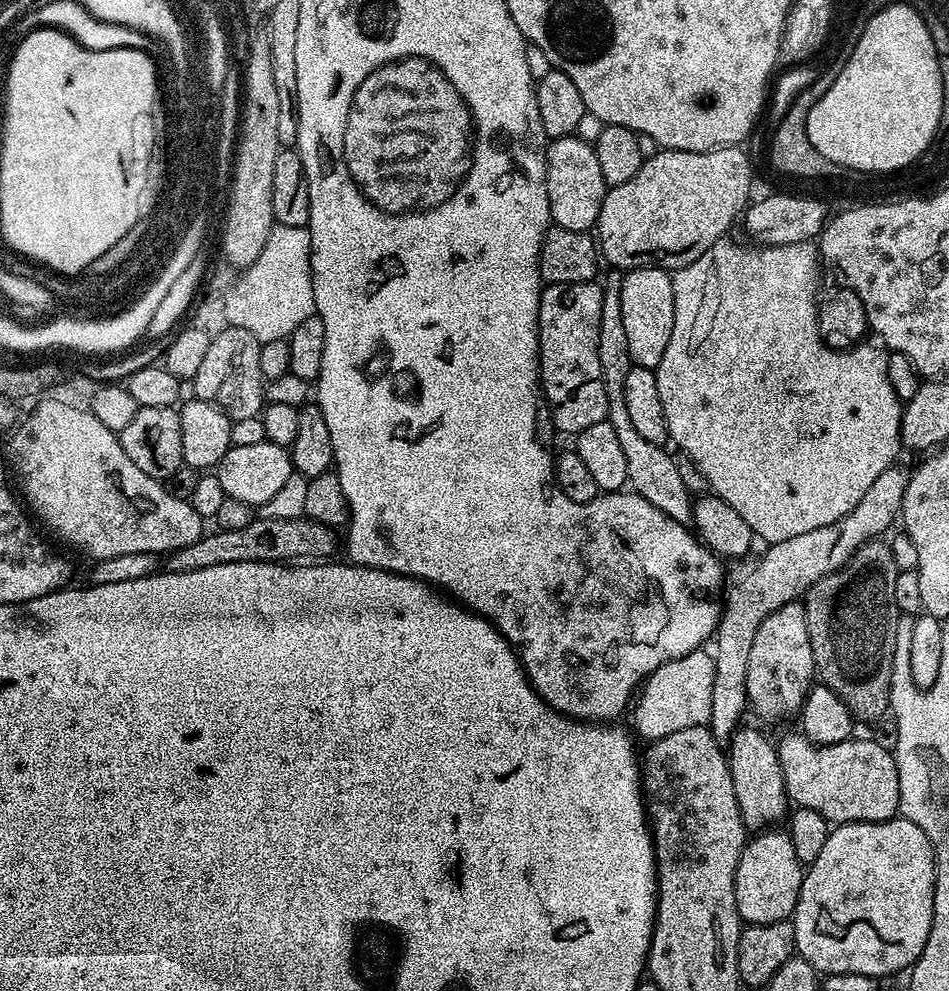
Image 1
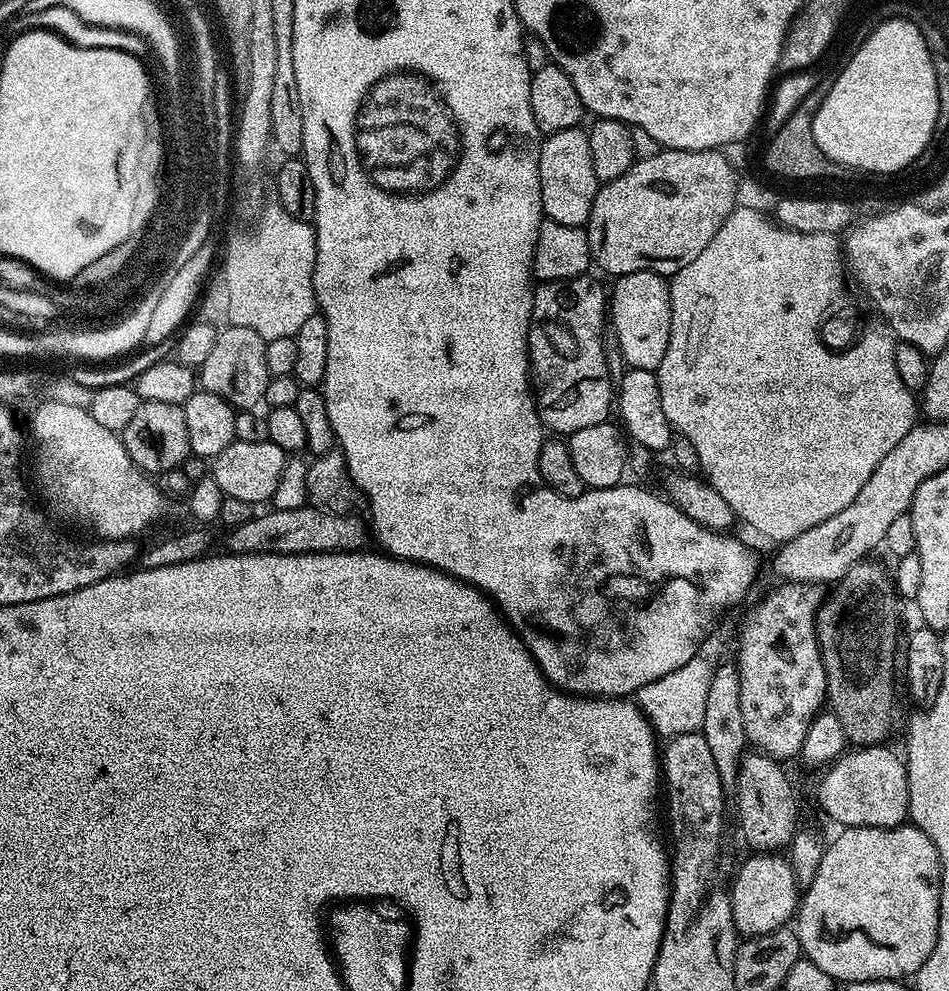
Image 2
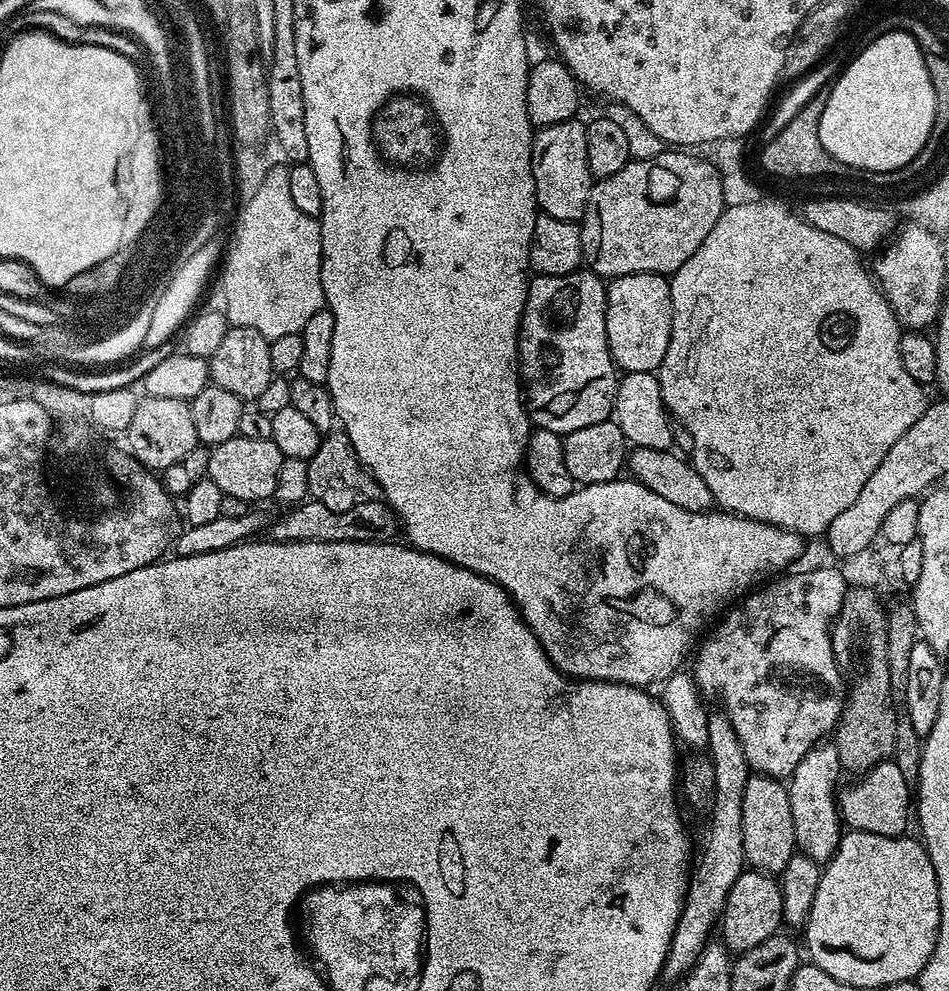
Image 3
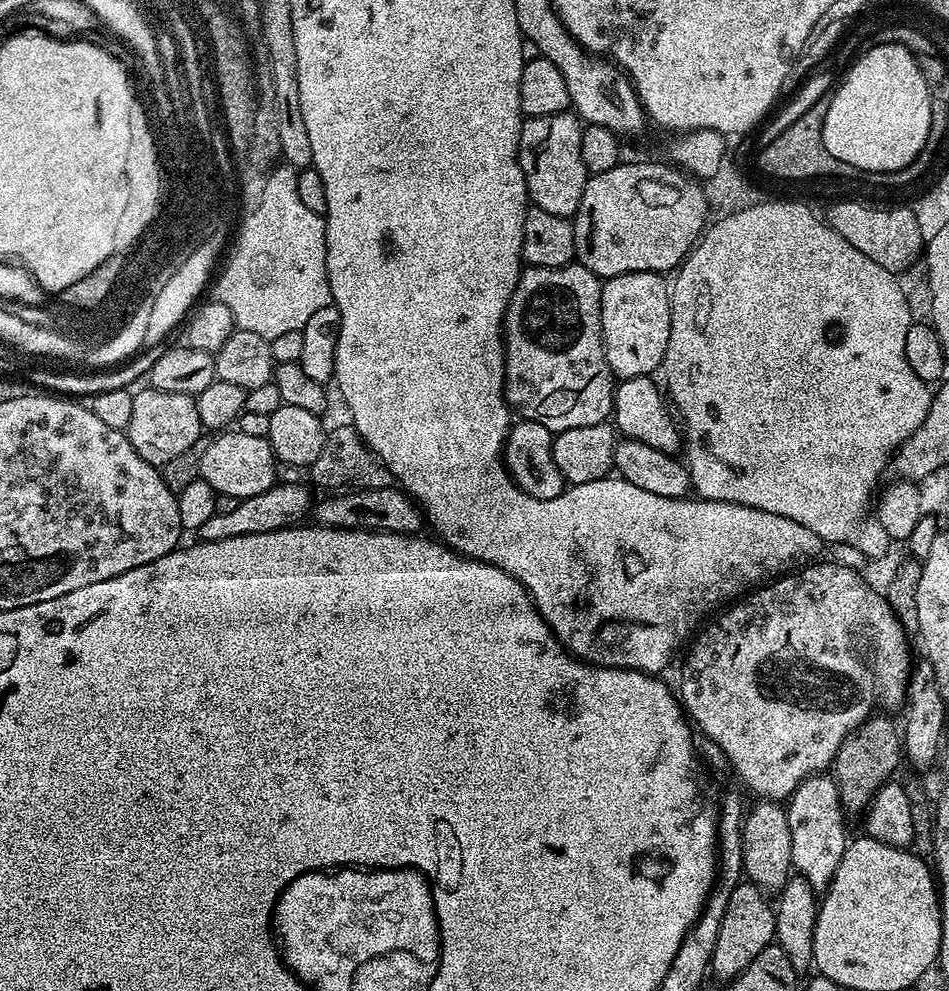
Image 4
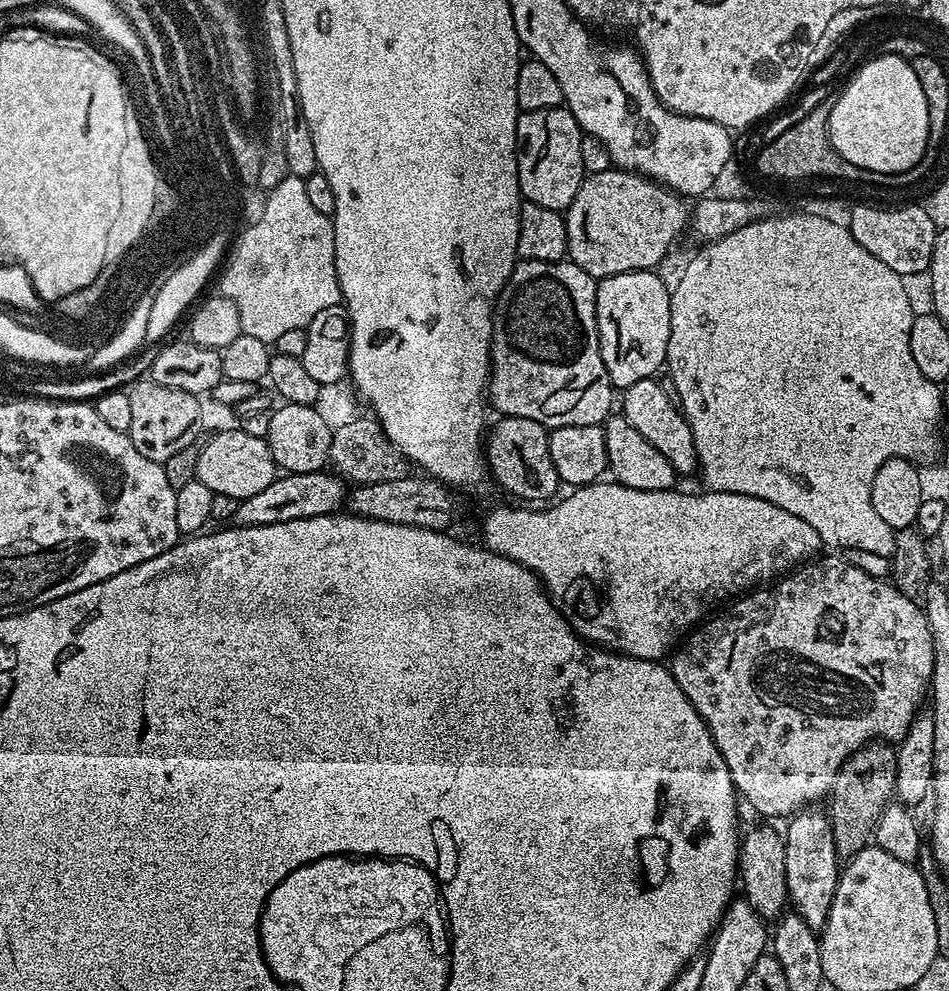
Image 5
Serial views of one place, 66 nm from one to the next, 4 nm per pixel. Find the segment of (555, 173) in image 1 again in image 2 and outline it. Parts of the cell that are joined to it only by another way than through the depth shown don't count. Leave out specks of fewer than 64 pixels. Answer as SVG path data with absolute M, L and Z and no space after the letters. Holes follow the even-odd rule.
M577 126L570 130L547 133L540 142L538 170L545 217L554 222L562 222L562 226L584 228L594 206L596 191L601 186L595 176L587 131Z

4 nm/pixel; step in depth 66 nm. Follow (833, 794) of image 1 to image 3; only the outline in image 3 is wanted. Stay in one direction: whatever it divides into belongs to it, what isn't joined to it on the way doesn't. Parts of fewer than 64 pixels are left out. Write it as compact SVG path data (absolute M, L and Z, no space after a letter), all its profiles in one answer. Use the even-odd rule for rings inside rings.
M889 758L874 766L869 772L863 773L859 777L857 784L852 784L849 788L841 787L838 792L838 807L840 809L840 819L851 831L869 832L870 834L882 834L883 836L902 836L909 831L908 816L910 820L910 805L914 796L910 791L910 780L904 777L904 772L895 764L895 759Z

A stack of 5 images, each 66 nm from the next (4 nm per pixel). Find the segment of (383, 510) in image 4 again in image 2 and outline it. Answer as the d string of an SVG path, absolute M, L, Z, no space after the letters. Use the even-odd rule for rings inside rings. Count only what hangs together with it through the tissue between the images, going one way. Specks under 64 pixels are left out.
M311 506L276 508L273 512L253 515L250 522L227 529L224 544L231 554L310 554L311 552L359 552L369 543L370 528L356 514L339 516Z

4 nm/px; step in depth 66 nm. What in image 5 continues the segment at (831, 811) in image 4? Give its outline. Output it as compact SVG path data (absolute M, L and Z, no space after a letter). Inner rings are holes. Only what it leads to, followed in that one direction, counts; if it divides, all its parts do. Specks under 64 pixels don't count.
M819 807L803 808L787 821L788 829L783 829L784 849L786 850L786 882L788 898L799 914L810 927L823 929L824 919L830 914L830 902L836 893L842 871L842 858L834 846L832 821L827 811Z

